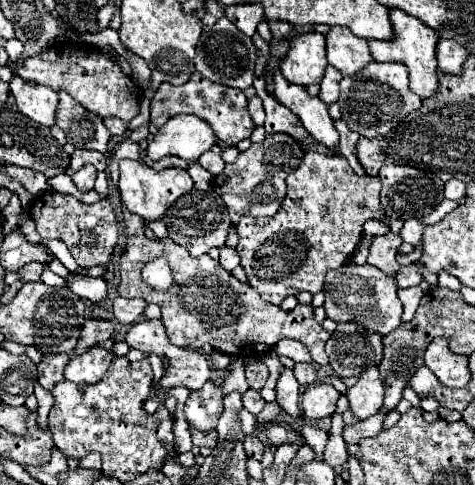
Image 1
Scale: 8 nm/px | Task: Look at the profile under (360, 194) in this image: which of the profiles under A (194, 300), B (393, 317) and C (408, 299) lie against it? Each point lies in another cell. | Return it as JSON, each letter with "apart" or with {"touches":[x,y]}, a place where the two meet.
{"A":{"touches":[261,295]},"B":{"touches":[330,270]},"C":"apart"}

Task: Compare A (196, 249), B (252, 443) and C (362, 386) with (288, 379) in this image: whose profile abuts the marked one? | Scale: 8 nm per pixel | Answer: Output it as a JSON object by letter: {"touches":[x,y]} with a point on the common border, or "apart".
{"A":"apart","B":"apart","C":"apart"}

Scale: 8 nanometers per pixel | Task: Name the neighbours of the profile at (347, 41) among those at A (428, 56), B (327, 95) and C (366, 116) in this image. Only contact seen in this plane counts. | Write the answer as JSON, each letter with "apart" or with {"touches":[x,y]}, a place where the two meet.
{"A":{"touches":[369,50]},"B":{"touches":[337,69]},"C":{"touches":[359,71]}}

